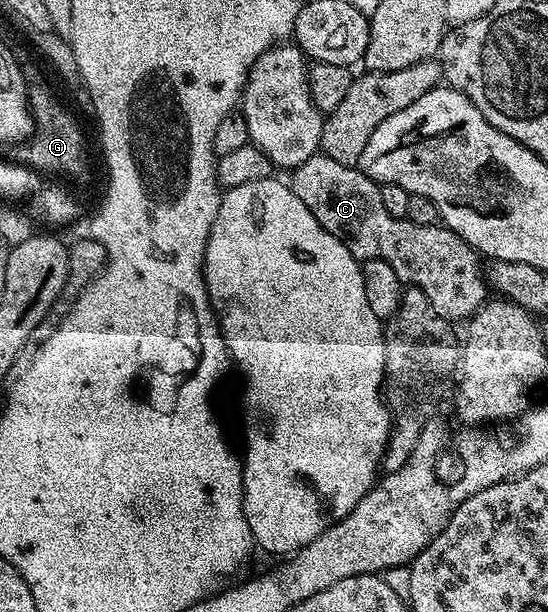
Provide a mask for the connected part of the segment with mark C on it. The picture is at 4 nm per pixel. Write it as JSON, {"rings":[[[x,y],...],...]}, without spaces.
{"rings":[[[318,154],[307,158],[303,166],[292,169],[291,176],[293,193],[299,198],[299,202],[303,202],[303,206],[307,206],[307,210],[311,210],[311,214],[315,214],[323,230],[335,234],[335,238],[339,238],[339,242],[343,242],[343,246],[347,246],[347,250],[351,250],[351,254],[357,257],[358,261],[387,262],[387,266],[392,266],[395,274],[399,274],[402,285],[421,290],[431,302],[435,313],[445,320],[468,321],[473,313],[486,303],[487,276],[483,271],[483,264],[481,268],[482,257],[476,250],[467,242],[463,242],[463,238],[459,238],[459,234],[455,234],[450,228],[437,224],[416,224],[408,218],[391,218],[391,214],[387,214],[387,209],[383,207],[381,185],[361,171],[360,167],[343,166],[335,162],[335,158]]]}

